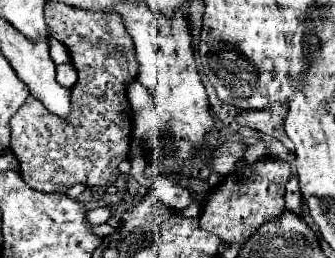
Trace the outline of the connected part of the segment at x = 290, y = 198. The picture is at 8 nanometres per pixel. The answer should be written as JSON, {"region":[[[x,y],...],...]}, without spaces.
{"region":[[[291,179],[285,189],[285,207],[293,211],[301,211],[301,191],[297,179]]]}

